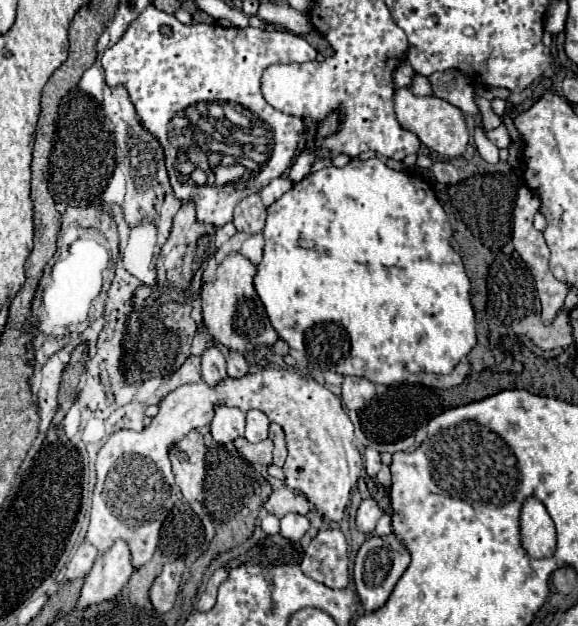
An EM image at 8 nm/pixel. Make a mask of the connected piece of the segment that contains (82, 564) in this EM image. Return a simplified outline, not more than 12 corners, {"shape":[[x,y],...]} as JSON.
{"shape":[[83,543],[67,567],[67,579],[85,577],[97,559],[95,547]]}

